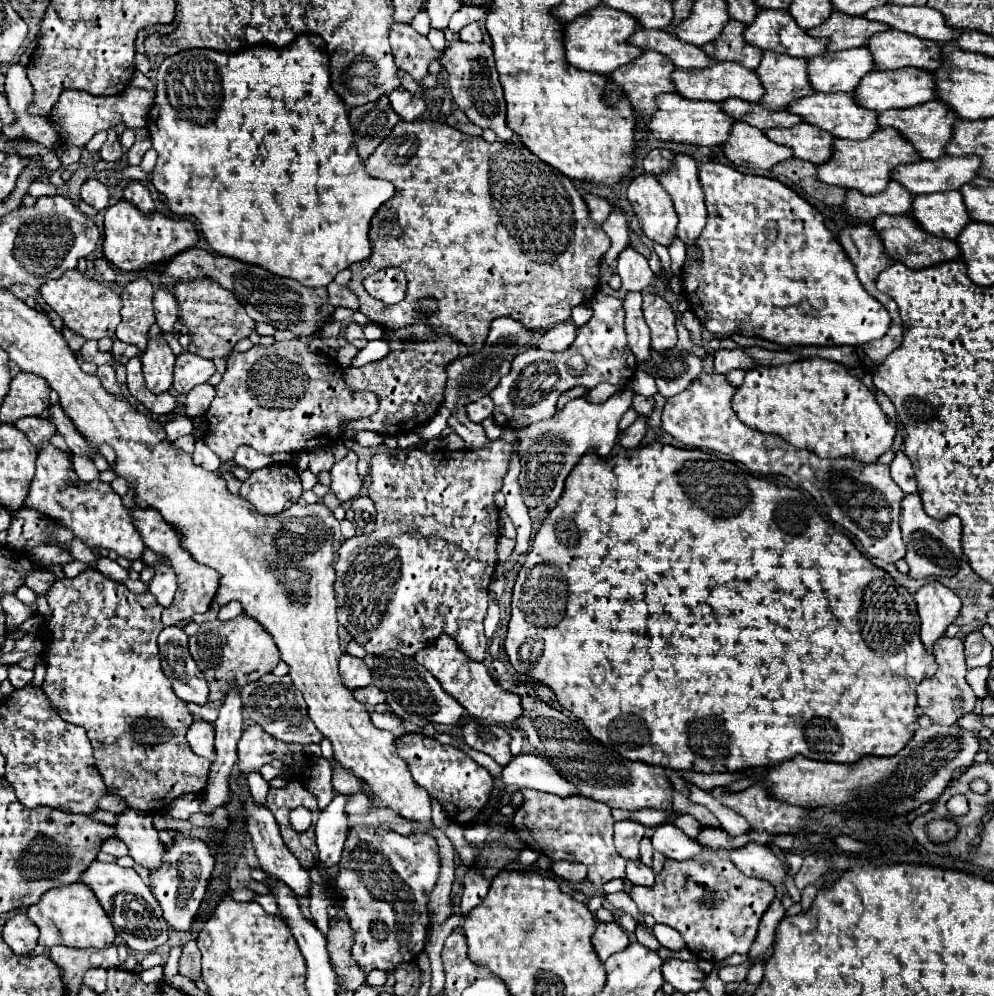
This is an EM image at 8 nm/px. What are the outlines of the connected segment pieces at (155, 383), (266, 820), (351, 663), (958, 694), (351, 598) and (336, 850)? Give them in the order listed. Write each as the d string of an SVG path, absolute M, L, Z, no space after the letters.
M163 336L149 338L149 346L147 346L147 352L141 356L141 362L143 362L145 386L153 394L167 392L173 382L175 354L171 352L171 348Z
M251 794L245 796L245 812L247 812L247 832L253 840L257 858L259 858L259 866L263 872L267 872L269 876L273 876L275 880L279 880L281 884L285 884L287 888L291 888L291 892L301 898L301 896L309 896L309 888L311 888L311 878L309 872L303 870L303 866L299 864L299 860L287 850L287 846L283 844L283 838L279 834L277 822L273 818L273 814L265 808L265 806L255 806L251 800Z
M343 654L341 656L341 662L339 662L339 674L343 678L343 684L353 692L353 690L359 690L359 688L365 688L371 684L371 672L369 668L365 666L363 660L359 658L353 658L349 654Z
M939 638L933 646L933 656L939 664L937 672L923 680L917 686L917 704L925 716L931 718L933 724L943 724L943 726L953 726L961 716L971 714L975 710L975 694L973 688L967 684L965 674L967 674L967 664L965 664L965 654L963 654L963 640L961 638Z
M517 440L489 442L479 450L437 450L433 454L409 448L405 462L389 452L373 456L369 498L377 508L375 530L353 544L351 538L345 540L335 564L337 622L367 654L381 656L387 650L397 650L405 656L415 656L441 634L449 634L471 660L485 660L487 638L483 618L489 606L489 584L497 566L495 546L499 540L499 510L493 504L493 496L503 486L513 452L519 452Z
M335 794L333 802L327 810L319 814L317 820L317 848L319 848L319 864L329 868L339 864L343 854L343 844L347 838L347 814L345 814L347 796Z

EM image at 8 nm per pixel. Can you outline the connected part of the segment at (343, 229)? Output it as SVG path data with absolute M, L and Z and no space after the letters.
M307 34L307 36L299 36L293 44L285 48L255 46L255 48L241 50L239 54L219 54L213 50L187 50L183 54L165 58L157 70L155 104L149 112L147 128L153 142L153 150L159 156L157 166L151 172L151 182L155 190L167 198L165 200L167 208L173 214L195 216L199 220L205 240L217 254L247 264L263 266L271 274L293 278L309 288L327 286L337 276L337 272L349 268L355 262L363 262L371 256L371 240L369 240L371 218L395 194L395 188L387 180L371 178L365 172L363 162L359 162L359 156L355 154L355 142L347 122L347 106L343 106L343 102L339 102L339 96L331 90L329 56L323 48L321 38Z

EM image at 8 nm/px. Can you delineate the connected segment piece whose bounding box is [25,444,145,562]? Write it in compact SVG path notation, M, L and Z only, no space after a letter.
M53 444L43 446L37 458L37 472L31 482L31 490L27 496L27 508L35 508L47 518L55 518L63 522L65 528L75 532L75 538L83 540L91 548L107 548L115 550L119 556L127 560L141 560L145 552L145 544L141 534L133 524L131 510L121 504L121 498L113 492L109 484L99 480L95 482L81 482L72 465L72 454L59 452Z

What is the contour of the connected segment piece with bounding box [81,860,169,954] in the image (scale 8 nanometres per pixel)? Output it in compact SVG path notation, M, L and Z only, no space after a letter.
M95 860L81 874L81 882L95 892L109 920L113 922L117 936L123 940L127 948L149 954L167 942L169 926L161 914L161 906L133 868L121 868L119 864L107 864L107 862Z

